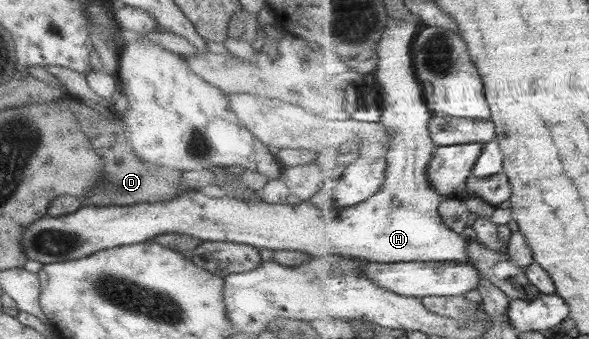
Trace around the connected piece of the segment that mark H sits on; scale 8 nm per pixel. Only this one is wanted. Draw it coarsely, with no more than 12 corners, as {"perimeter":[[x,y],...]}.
{"perimeter":[[418,18],[388,21],[373,73],[381,191],[351,207],[189,190],[43,215],[56,263],[165,233],[378,263],[468,263],[428,171]]}

